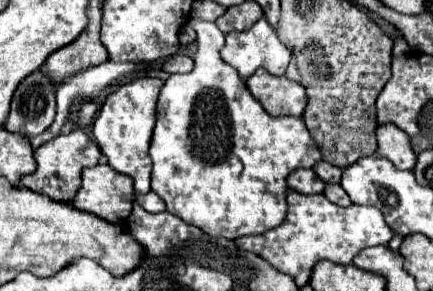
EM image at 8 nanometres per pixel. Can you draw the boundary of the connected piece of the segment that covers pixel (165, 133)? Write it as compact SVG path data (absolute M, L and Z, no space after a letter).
M191 20L195 32L197 32L197 52L193 56L193 70L189 74L171 74L167 78L167 82L161 88L159 100L157 100L157 124L155 124L155 134L151 138L151 160L153 160L153 172L151 172L151 190L167 204L167 212L171 212L173 216L181 218L187 224L193 224L197 228L201 228L205 234L217 238L229 238L235 240L239 236L249 236L249 234L263 234L269 228L275 228L283 222L285 218L285 192L287 192L287 184L285 178L297 170L297 168L313 168L313 162L321 160L321 154L317 150L317 144L311 140L309 130L305 128L301 118L273 118L269 116L263 106L259 106L259 102L249 94L245 82L235 74L235 68L231 68L227 62L223 62L221 58L221 48L225 44L225 34L215 26L215 22L201 22L201 20Z

